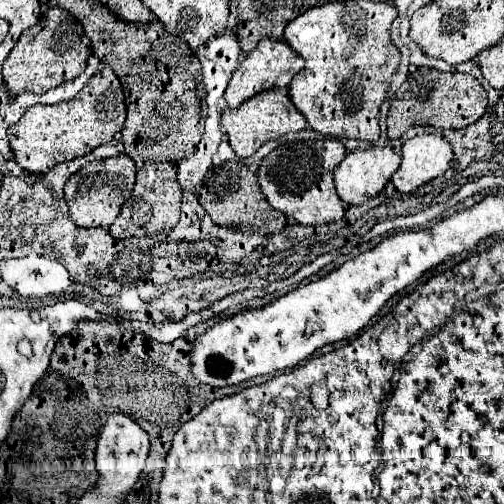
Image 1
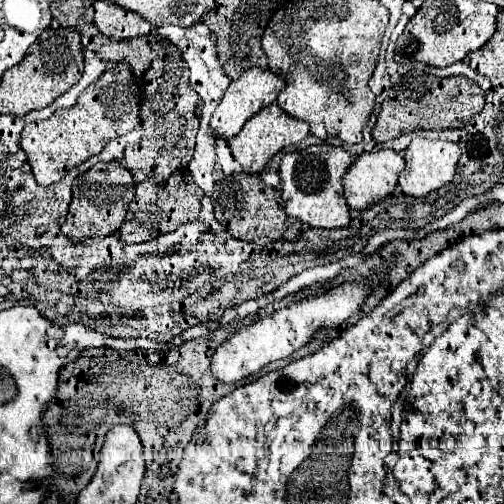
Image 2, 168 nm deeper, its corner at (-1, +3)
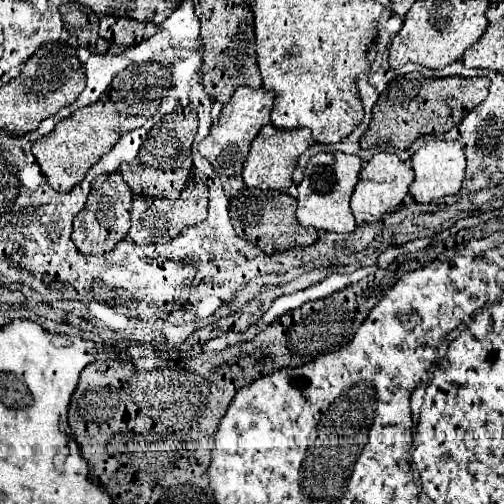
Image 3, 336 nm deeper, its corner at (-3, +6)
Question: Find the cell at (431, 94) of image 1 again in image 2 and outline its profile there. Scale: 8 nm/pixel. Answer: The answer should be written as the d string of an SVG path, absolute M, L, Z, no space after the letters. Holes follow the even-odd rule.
M412 70L404 74L396 86L392 86L388 98L382 102L378 122L372 130L372 138L376 142L388 142L418 128L420 130L462 128L482 108L484 108L484 92L476 82L464 76L436 78L422 70Z

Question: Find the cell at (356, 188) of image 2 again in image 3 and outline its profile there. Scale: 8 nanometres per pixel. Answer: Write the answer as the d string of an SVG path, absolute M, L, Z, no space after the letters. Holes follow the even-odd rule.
M376 153L372 157L372 161L364 163L362 173L360 173L360 181L352 193L352 211L356 217L356 223L376 223L380 221L384 215L396 211L400 207L400 203L404 201L404 197L408 195L408 187L414 181L414 171L410 167L410 163L400 161L398 155L394 153Z

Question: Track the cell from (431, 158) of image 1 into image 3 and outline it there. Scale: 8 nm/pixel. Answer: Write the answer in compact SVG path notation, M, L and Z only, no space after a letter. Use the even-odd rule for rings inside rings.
M426 141L414 155L412 155L412 169L416 173L414 183L410 185L410 195L418 203L432 203L446 195L456 195L462 187L466 157L462 145L458 141Z

